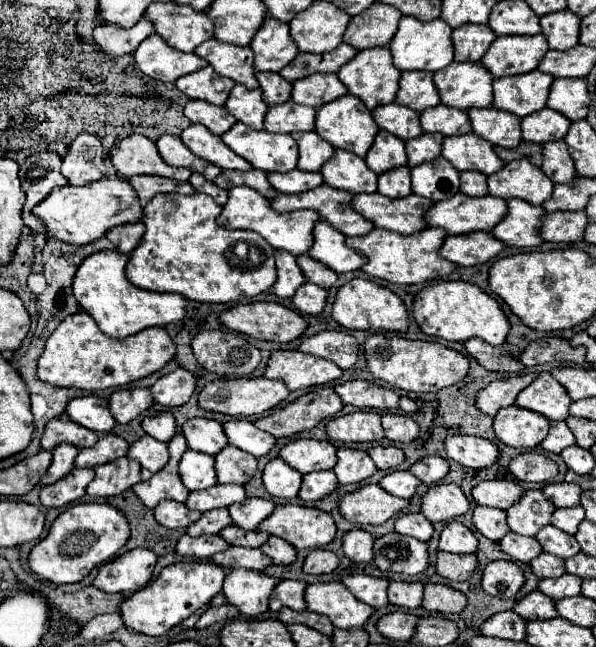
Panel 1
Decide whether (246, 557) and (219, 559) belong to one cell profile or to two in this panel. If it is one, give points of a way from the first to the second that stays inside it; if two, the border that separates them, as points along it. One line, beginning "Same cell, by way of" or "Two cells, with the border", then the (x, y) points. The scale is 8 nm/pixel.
Same cell, by way of (233, 562)

